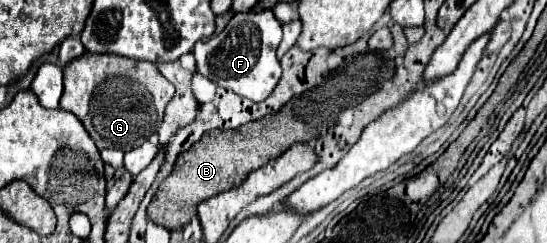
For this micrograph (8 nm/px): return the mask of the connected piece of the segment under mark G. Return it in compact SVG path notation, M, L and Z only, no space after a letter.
M85 52L83 56L73 58L63 68L63 82L65 82L65 90L61 96L61 108L67 112L73 112L83 122L85 130L89 132L89 136L93 138L99 150L115 148L121 152L129 152L135 146L141 146L161 126L163 110L175 94L175 86L167 78L163 78L159 68L153 66L151 62L131 60L125 56L113 56L113 54Z

